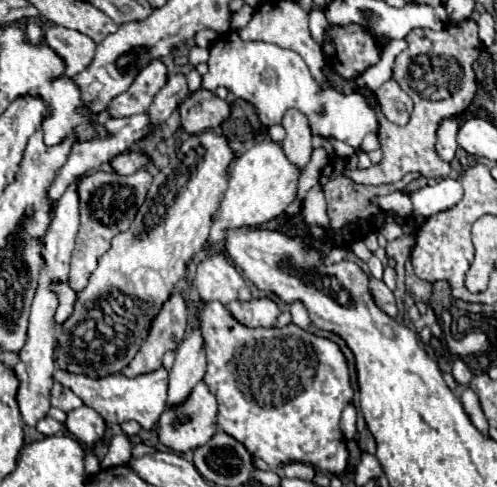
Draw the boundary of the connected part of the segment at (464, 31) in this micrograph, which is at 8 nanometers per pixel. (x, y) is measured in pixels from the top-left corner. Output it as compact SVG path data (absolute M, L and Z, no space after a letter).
M468 20L462 26L448 26L438 32L428 28L416 28L404 40L408 42L408 48L404 48L396 56L392 78L412 98L414 110L406 126L396 126L386 120L376 102L382 162L372 164L362 172L346 170L344 176L354 180L356 184L392 184L410 172L418 172L426 178L446 178L450 174L450 164L446 164L434 148L436 126L440 126L444 118L462 114L476 94L476 76L472 64L480 54L478 26L474 20Z

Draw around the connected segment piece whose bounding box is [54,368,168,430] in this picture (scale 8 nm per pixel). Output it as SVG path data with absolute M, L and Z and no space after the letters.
M164 368L142 374L140 378L124 378L124 376L104 376L90 378L86 374L74 374L68 370L56 370L54 380L62 386L70 388L82 402L94 408L106 424L120 424L126 420L136 420L144 430L152 430L158 424L160 414L166 410L166 388L168 388L168 372Z

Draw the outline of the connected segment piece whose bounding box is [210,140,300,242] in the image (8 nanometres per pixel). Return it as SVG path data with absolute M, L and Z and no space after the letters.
M264 140L254 144L248 152L238 156L234 168L228 174L228 188L222 196L220 208L214 216L214 224L210 230L212 242L222 242L228 230L236 228L254 228L276 216L280 216L290 202L296 198L296 186L300 172L296 166L288 162L280 144L272 140Z

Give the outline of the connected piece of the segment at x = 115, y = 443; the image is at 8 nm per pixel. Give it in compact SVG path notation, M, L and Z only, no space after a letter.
M120 434L112 438L112 446L108 450L108 454L104 456L104 460L100 462L102 468L110 468L110 466L122 466L124 462L128 462L131 458L132 444L125 434Z

